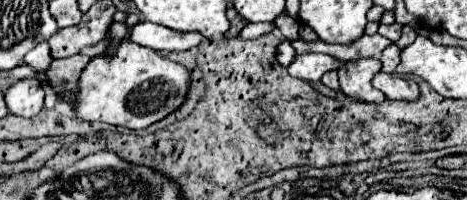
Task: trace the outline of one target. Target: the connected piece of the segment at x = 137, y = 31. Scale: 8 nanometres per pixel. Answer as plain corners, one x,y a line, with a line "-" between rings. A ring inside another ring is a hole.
140,20
136,26
130,28
130,42
138,46
146,46
152,50
166,50
166,52
180,52
196,48
204,38
198,32
176,32
152,24
148,20

